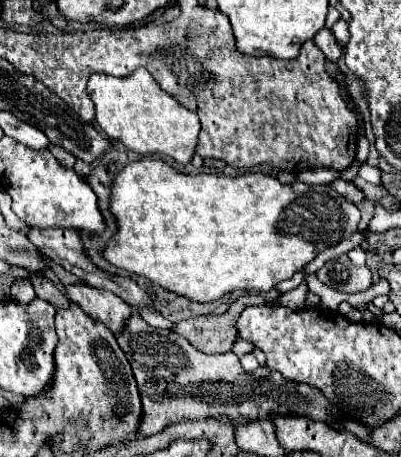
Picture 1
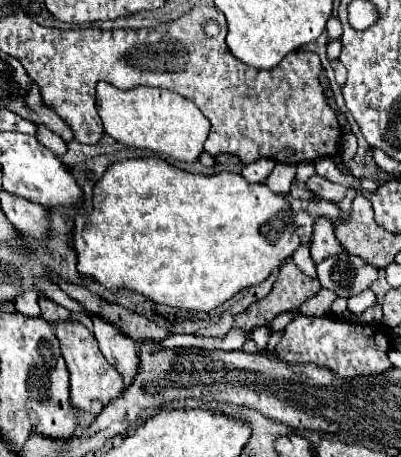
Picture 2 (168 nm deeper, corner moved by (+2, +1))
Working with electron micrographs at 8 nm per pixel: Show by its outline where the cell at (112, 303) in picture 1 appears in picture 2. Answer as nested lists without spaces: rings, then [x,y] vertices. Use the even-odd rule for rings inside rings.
[[[90,314],[90,318],[94,324],[94,336],[100,344],[102,354],[124,376],[126,386],[130,386],[130,380],[134,378],[136,364],[138,364],[138,342],[132,340],[122,330],[118,330],[108,320],[104,320],[102,316]]]

